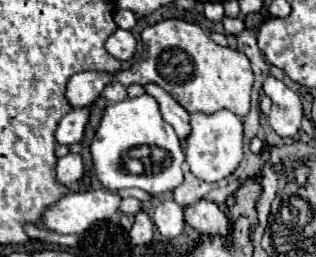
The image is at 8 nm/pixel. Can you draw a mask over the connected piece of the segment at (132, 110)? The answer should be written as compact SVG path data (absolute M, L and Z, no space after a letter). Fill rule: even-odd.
M143 93L139 97L133 97L133 99L125 99L125 101L107 105L107 109L105 109L105 113L101 117L101 123L99 123L97 131L95 131L93 143L91 143L91 157L93 157L93 167L95 167L95 175L97 175L99 183L109 191L137 187L137 189L143 189L143 191L147 191L151 195L161 195L165 191L173 191L183 181L181 165L183 165L185 157L183 157L181 143L179 143L173 127L163 121L157 101L147 93ZM135 145L157 145L157 147L165 149L169 153L169 157L171 157L171 165L165 167L159 175L137 175L137 177L127 175L123 171L121 155L127 149L135 147Z

